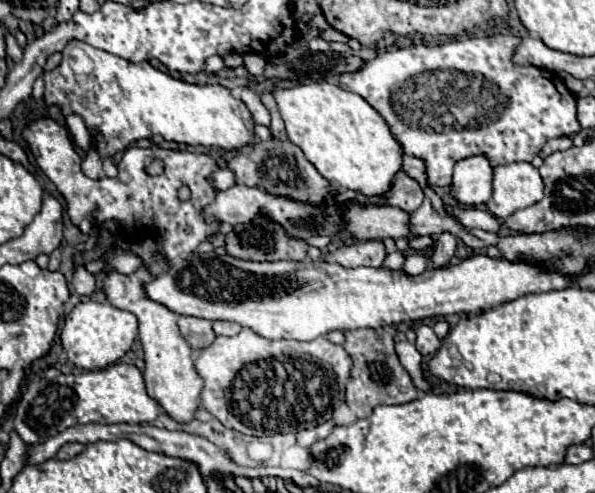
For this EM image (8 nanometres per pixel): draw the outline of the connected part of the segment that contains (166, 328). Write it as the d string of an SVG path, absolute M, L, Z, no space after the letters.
M140 267L136 273L120 275L120 273L108 273L104 279L104 291L110 303L118 309L130 311L136 315L140 327L140 341L144 347L144 381L148 395L176 421L176 423L190 423L200 407L200 393L204 387L204 381L194 369L194 353L190 345L180 337L178 325L176 325L176 313L166 309L164 305L150 301L144 295L144 283L152 281L152 275Z

